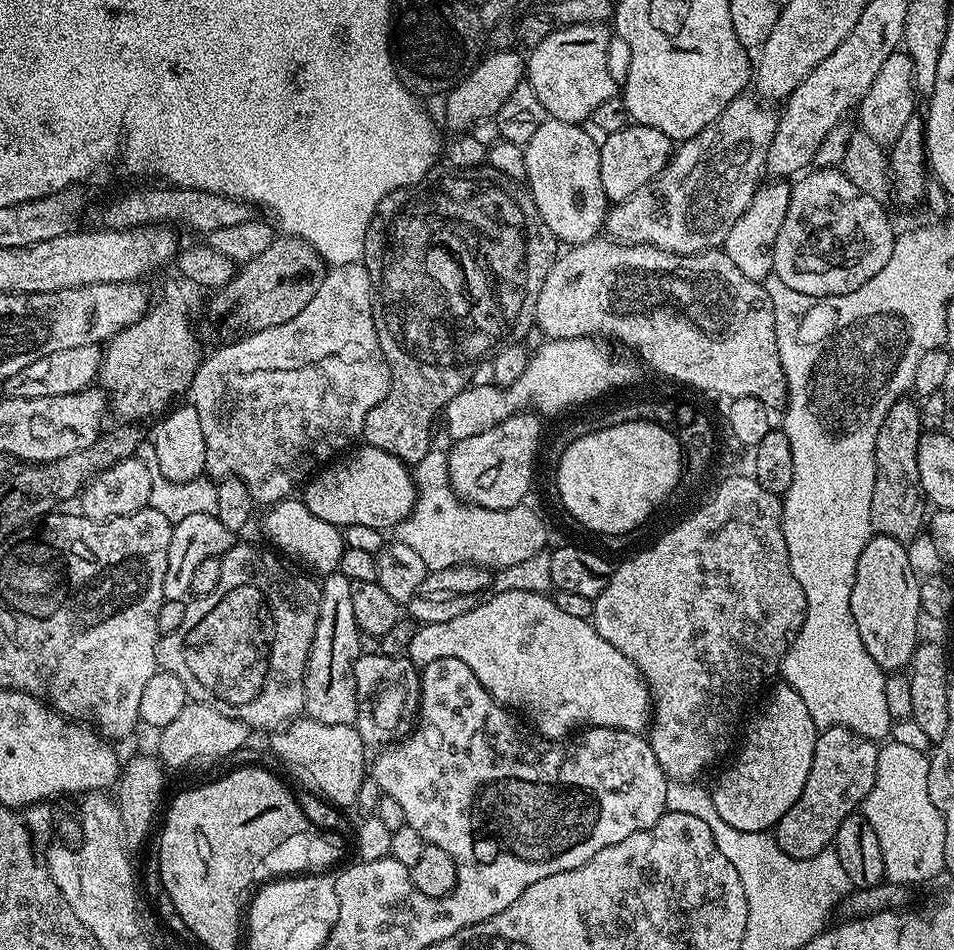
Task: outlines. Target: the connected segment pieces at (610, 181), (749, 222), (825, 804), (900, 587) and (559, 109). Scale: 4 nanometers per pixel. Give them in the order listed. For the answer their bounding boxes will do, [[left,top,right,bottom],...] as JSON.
[[600,122,674,201],[722,182,792,281],[774,728,880,858],[850,535,922,673],[526,24,618,125]]

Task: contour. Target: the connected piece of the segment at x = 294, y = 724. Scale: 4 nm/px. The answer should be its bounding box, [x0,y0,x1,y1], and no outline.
[271,718,370,808]

